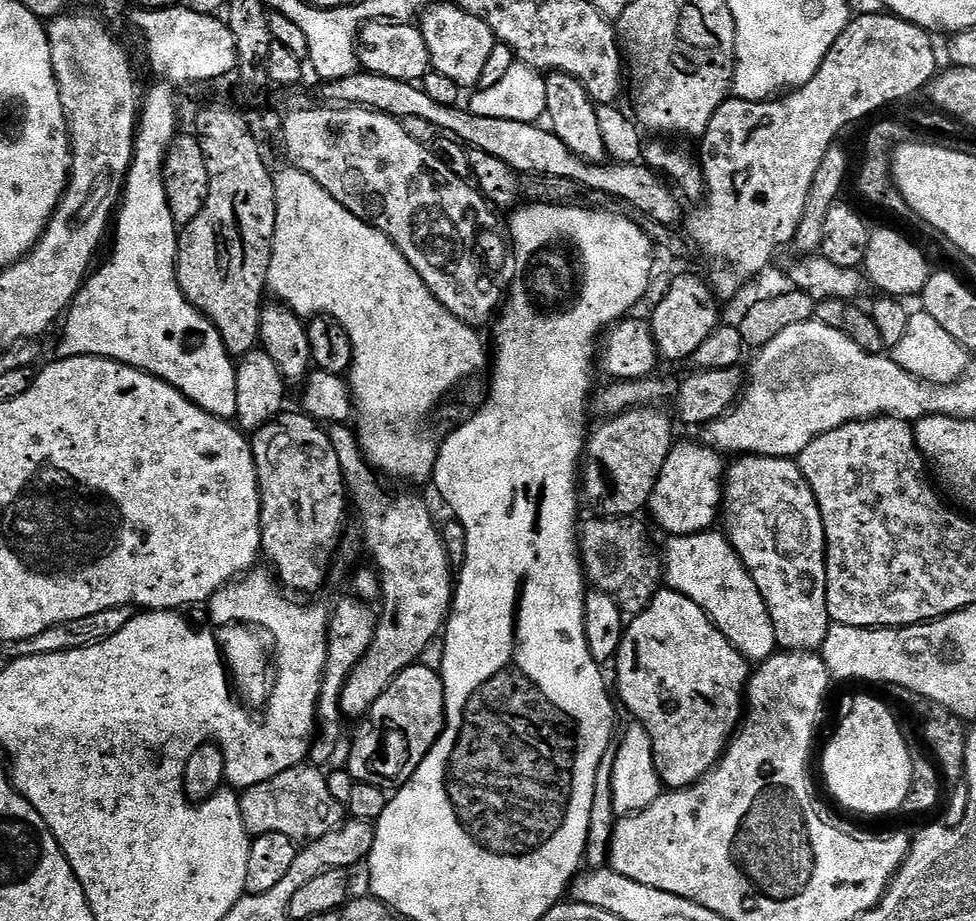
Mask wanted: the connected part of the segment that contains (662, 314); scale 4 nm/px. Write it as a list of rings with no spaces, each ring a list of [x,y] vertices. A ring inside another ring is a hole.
[[[696,276],[678,277],[669,286],[668,293],[657,302],[652,316],[650,315],[654,342],[665,361],[691,361],[698,346],[702,346],[702,342],[706,342],[706,338],[710,338],[710,334],[721,323],[721,305],[711,287],[701,277],[700,280]]]

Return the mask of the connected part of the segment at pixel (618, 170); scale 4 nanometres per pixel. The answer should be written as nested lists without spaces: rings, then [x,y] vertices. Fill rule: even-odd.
[[[357,70],[353,76],[341,80],[327,81],[323,87],[324,96],[328,99],[325,101],[336,106],[370,108],[373,112],[384,112],[387,116],[394,116],[401,122],[406,118],[426,118],[426,122],[434,122],[434,126],[441,133],[455,138],[469,149],[477,148],[486,154],[492,154],[517,174],[570,178],[570,182],[579,184],[581,188],[602,190],[602,194],[610,194],[621,204],[642,210],[642,214],[646,214],[659,224],[675,225],[675,220],[680,216],[681,201],[677,193],[647,164],[643,162],[591,164],[578,158],[578,154],[574,154],[574,150],[570,150],[570,146],[566,146],[562,138],[555,136],[547,127],[540,128],[539,123],[527,124],[499,120],[491,116],[476,116],[472,111],[460,106],[455,108],[442,106],[434,102],[434,98],[430,98],[430,94],[426,94],[423,87],[378,76],[375,72],[367,70]]]

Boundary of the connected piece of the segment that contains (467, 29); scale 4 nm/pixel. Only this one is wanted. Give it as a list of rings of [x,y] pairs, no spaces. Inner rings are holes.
[[[436,2],[419,17],[418,27],[422,38],[426,38],[426,50],[430,50],[431,71],[446,74],[446,78],[454,78],[462,90],[475,89],[482,78],[482,69],[490,59],[490,50],[494,50],[498,43],[490,26],[486,26],[482,18],[466,14],[466,10],[459,8],[455,2]]]

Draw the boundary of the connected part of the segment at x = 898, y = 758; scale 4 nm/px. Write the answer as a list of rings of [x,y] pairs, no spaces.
[[[860,696],[852,704],[852,709],[844,716],[844,721],[836,728],[832,741],[824,748],[824,784],[828,792],[844,808],[861,812],[864,816],[888,816],[900,812],[906,802],[906,790],[910,790],[912,777],[913,749],[908,749],[904,732],[896,721],[896,716],[880,700],[872,696]]]

